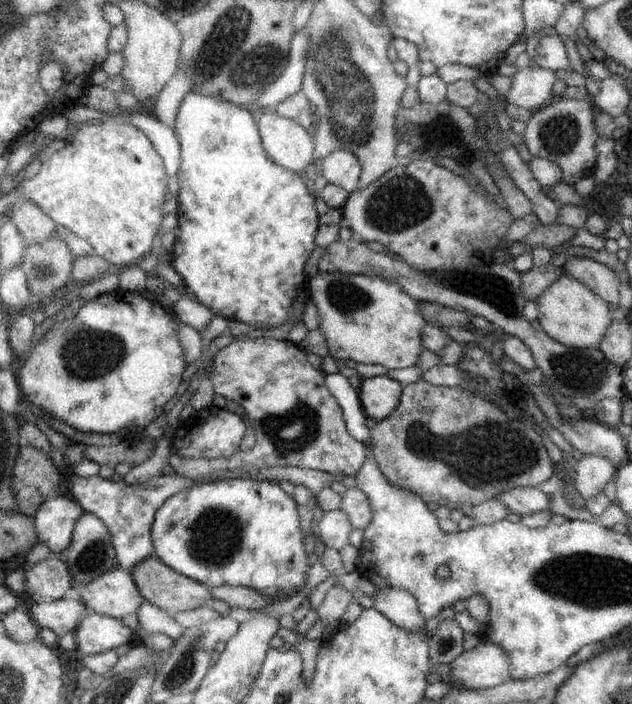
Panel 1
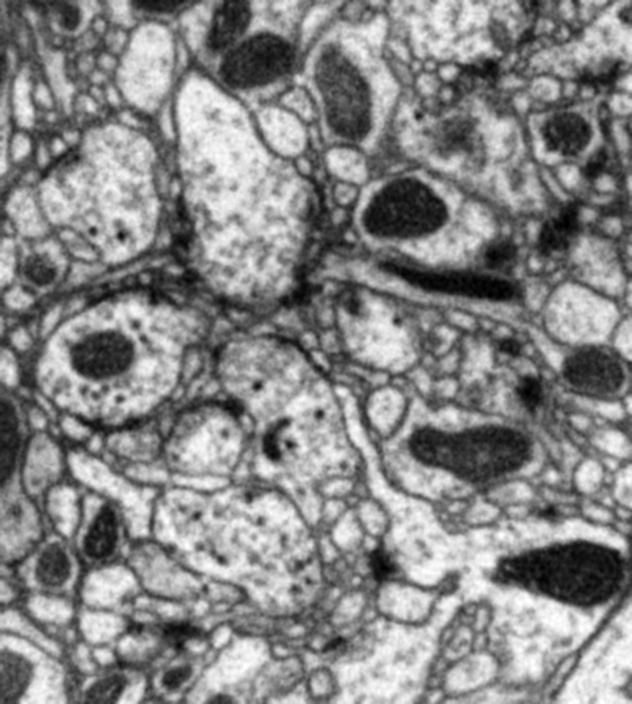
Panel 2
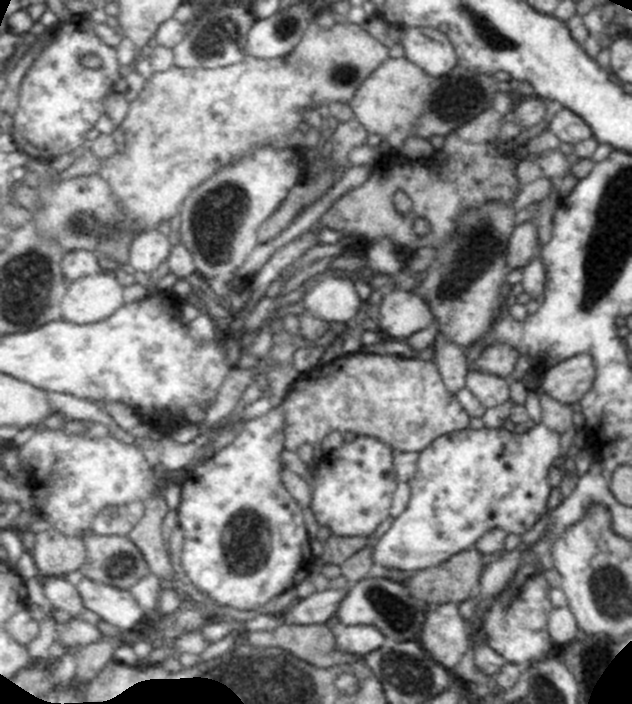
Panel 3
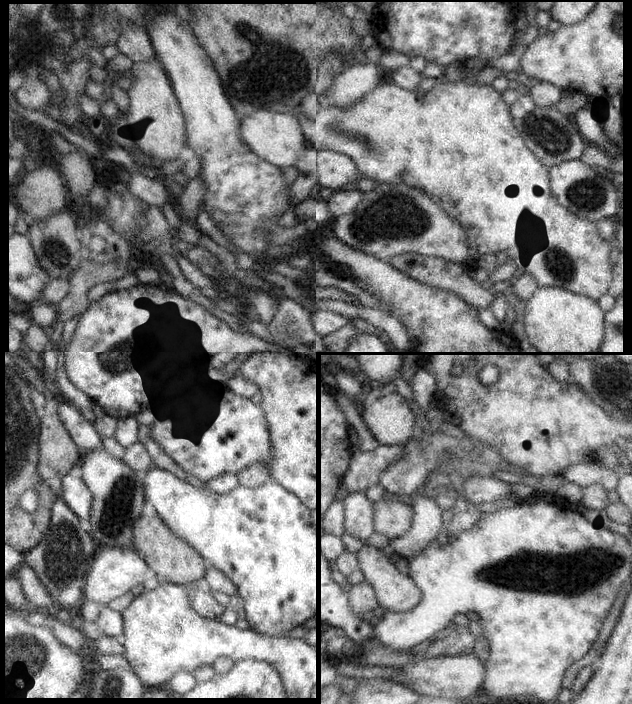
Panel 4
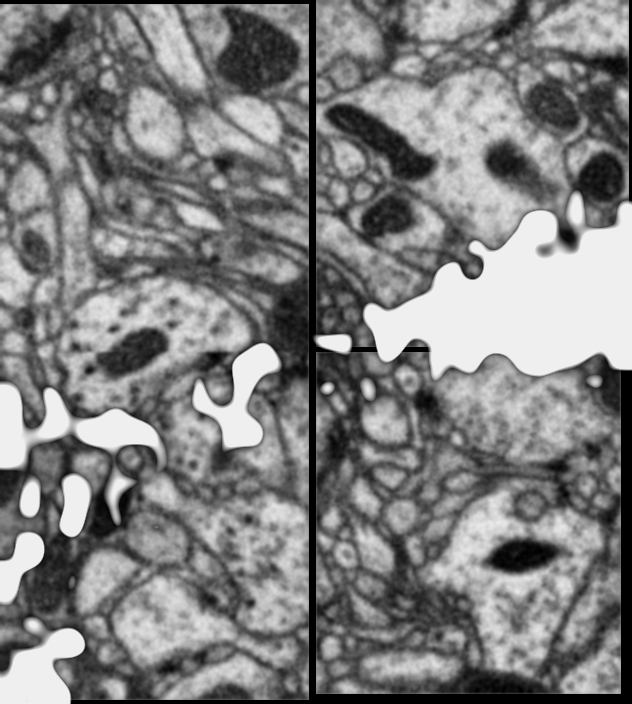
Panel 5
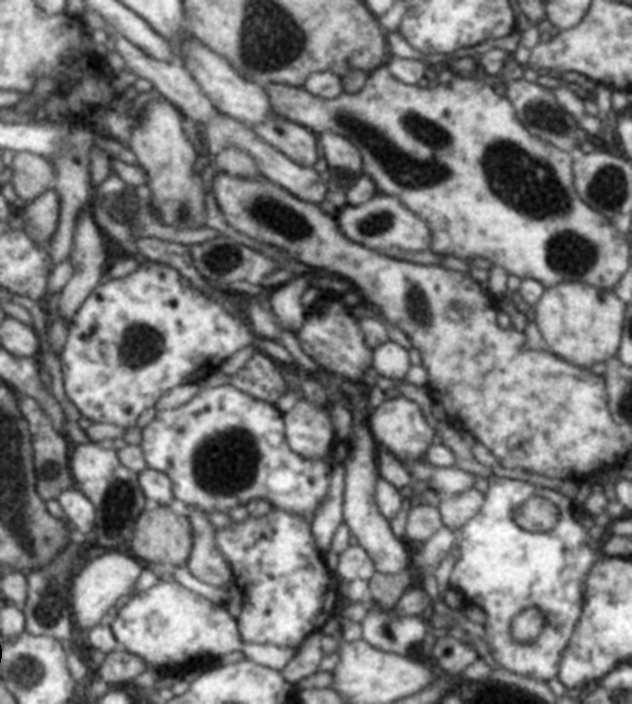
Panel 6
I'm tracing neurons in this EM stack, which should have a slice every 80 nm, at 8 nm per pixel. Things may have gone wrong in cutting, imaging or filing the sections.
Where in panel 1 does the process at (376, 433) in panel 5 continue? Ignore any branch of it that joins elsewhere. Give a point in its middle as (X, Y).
(381, 396)

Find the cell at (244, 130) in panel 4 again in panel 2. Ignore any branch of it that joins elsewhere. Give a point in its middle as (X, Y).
(284, 131)

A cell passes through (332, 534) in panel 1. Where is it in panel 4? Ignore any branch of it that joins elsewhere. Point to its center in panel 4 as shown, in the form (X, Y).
(360, 511)

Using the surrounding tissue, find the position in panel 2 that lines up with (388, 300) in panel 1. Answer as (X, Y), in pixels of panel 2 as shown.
(402, 305)

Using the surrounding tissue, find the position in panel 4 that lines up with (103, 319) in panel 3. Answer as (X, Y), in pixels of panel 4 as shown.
(267, 160)

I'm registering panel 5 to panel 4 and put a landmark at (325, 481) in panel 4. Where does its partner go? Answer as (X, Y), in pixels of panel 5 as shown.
(320, 471)

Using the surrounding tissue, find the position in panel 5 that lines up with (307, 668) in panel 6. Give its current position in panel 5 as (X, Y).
(304, 662)

